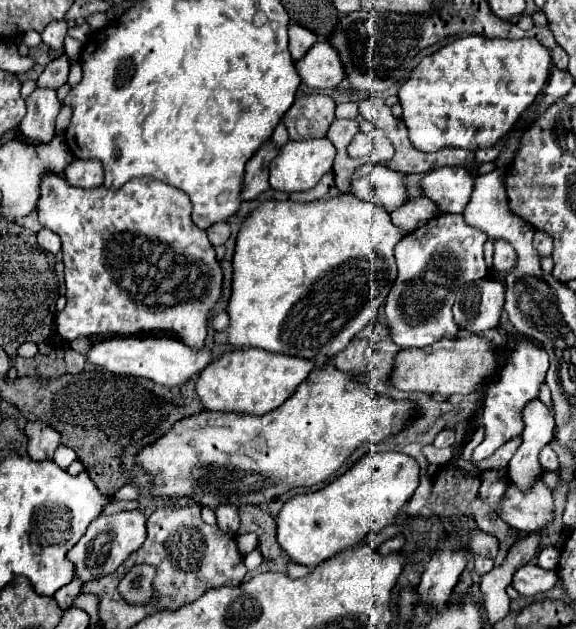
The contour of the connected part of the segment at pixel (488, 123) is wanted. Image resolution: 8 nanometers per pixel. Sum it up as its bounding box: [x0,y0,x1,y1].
[398,36,550,152]

